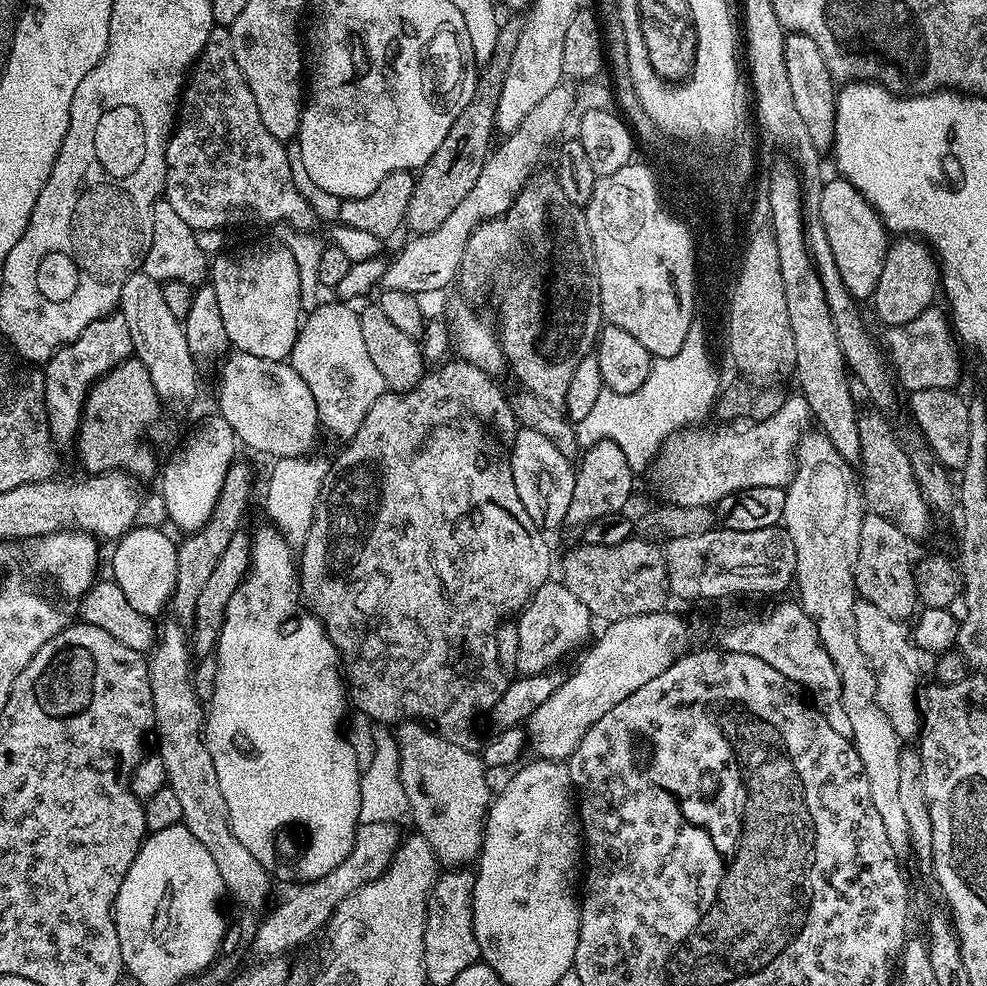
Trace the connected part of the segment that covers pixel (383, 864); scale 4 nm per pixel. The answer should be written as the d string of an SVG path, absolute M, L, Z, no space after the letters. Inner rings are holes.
M390 822L360 824L356 829L354 846L340 865L334 866L334 870L330 870L330 874L326 874L320 880L304 882L293 887L296 889L264 921L259 921L254 935L254 952L257 952L257 957L284 956L291 948L306 943L316 931L317 935L346 897L388 869L396 849L400 847L402 839L400 827L399 823Z

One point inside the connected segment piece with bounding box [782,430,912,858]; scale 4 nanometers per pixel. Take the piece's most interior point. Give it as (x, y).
(825, 505)

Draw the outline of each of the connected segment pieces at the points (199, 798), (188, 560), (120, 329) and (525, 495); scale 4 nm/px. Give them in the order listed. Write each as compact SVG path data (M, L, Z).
M171 623L159 625L155 647L147 657L150 690L154 694L154 740L156 736L156 744L160 747L157 748L158 755L162 758L162 766L166 766L167 787L178 794L182 823L198 842L202 842L210 858L214 858L227 895L232 895L244 908L260 908L267 902L274 880L262 862L238 842L230 826L230 810L226 810L226 798L222 798L222 786L218 786L214 758L210 758L210 750L202 735L206 708L203 703L200 705L188 677L190 642L185 629L179 623Z
M242 460L233 461L228 468L226 478L222 482L222 490L218 494L218 502L214 502L214 510L210 518L197 532L189 532L179 541L176 550L176 589L172 592L171 611L176 611L175 619L181 625L188 626L195 621L196 603L210 579L214 566L218 566L218 558L230 544L230 538L241 529L240 522L244 511L248 508L248 498L252 494L252 472Z
M120 311L98 318L78 334L69 344L62 345L43 365L44 401L48 411L48 425L52 439L57 442L75 441L80 428L80 415L93 384L133 355L130 326Z
M523 427L517 431L510 455L514 486L518 490L518 498L522 498L522 506L526 506L526 514L530 514L530 518L534 518L542 530L563 525L567 521L570 498L574 494L576 468L573 461L564 458L557 446L545 435Z

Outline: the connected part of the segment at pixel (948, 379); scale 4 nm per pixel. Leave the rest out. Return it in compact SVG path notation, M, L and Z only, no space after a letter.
M933 306L922 310L922 314L918 314L912 322L885 331L883 347L886 349L886 360L894 373L895 383L901 389L904 387L905 393L911 394L931 388L955 389L957 387L961 349L953 339L954 333L949 317L943 311L940 313L938 308Z

